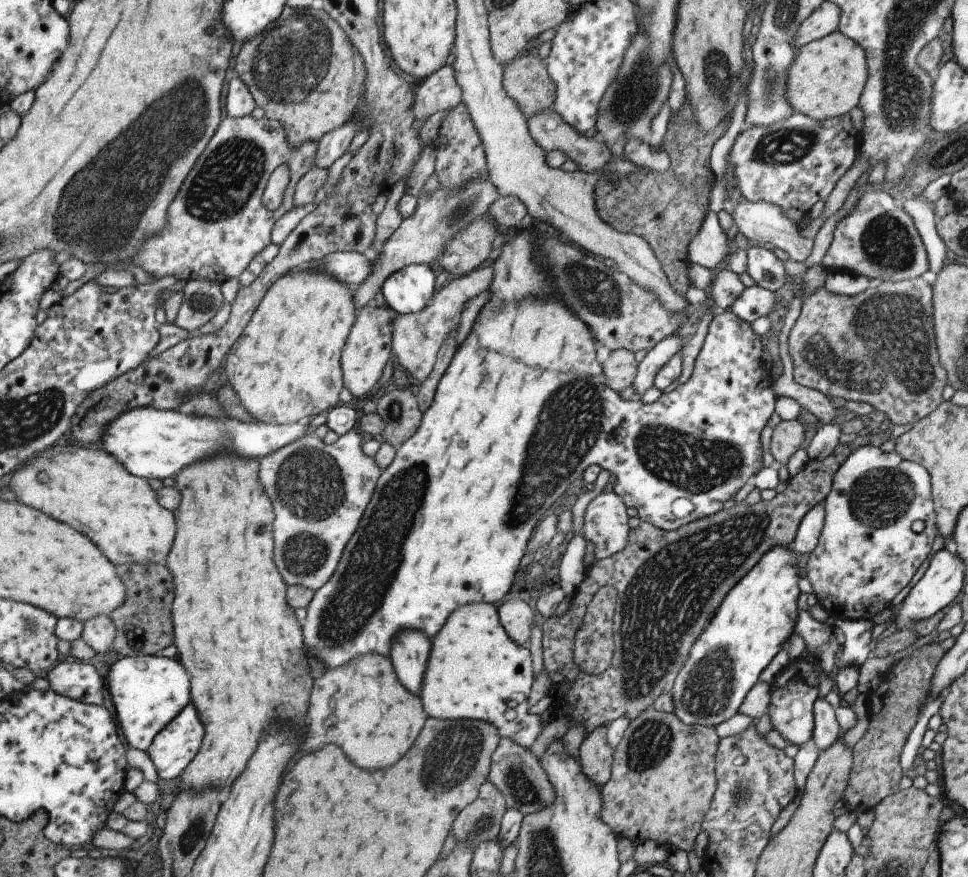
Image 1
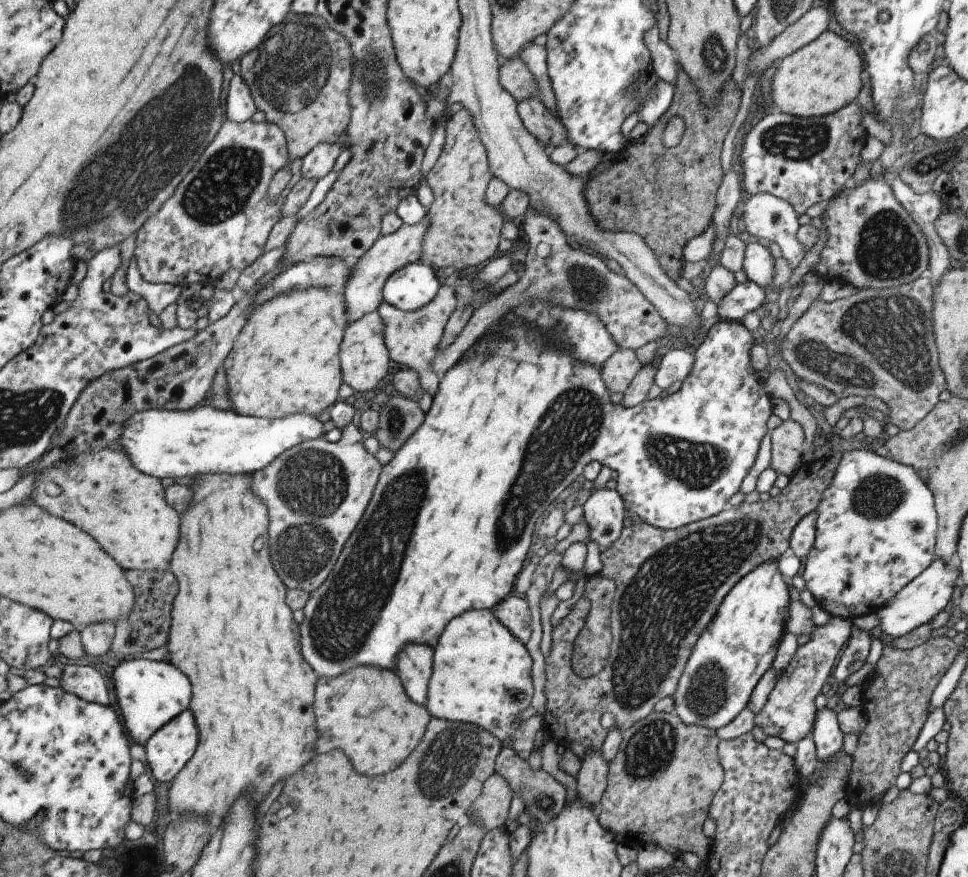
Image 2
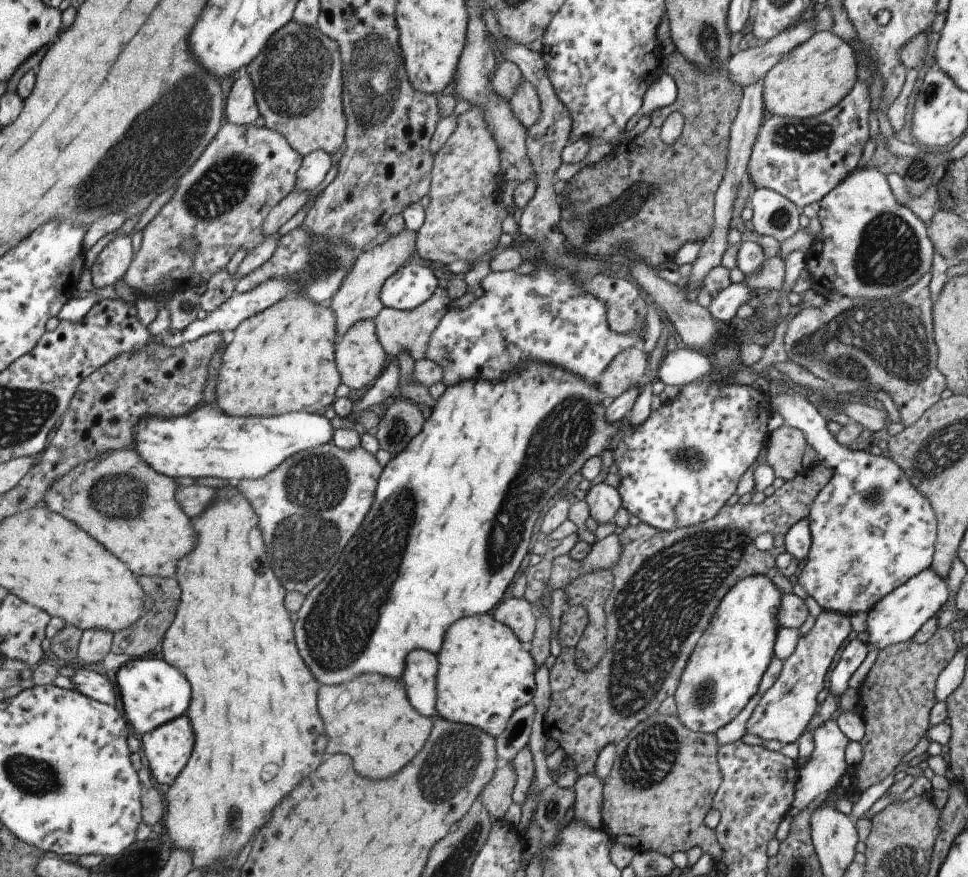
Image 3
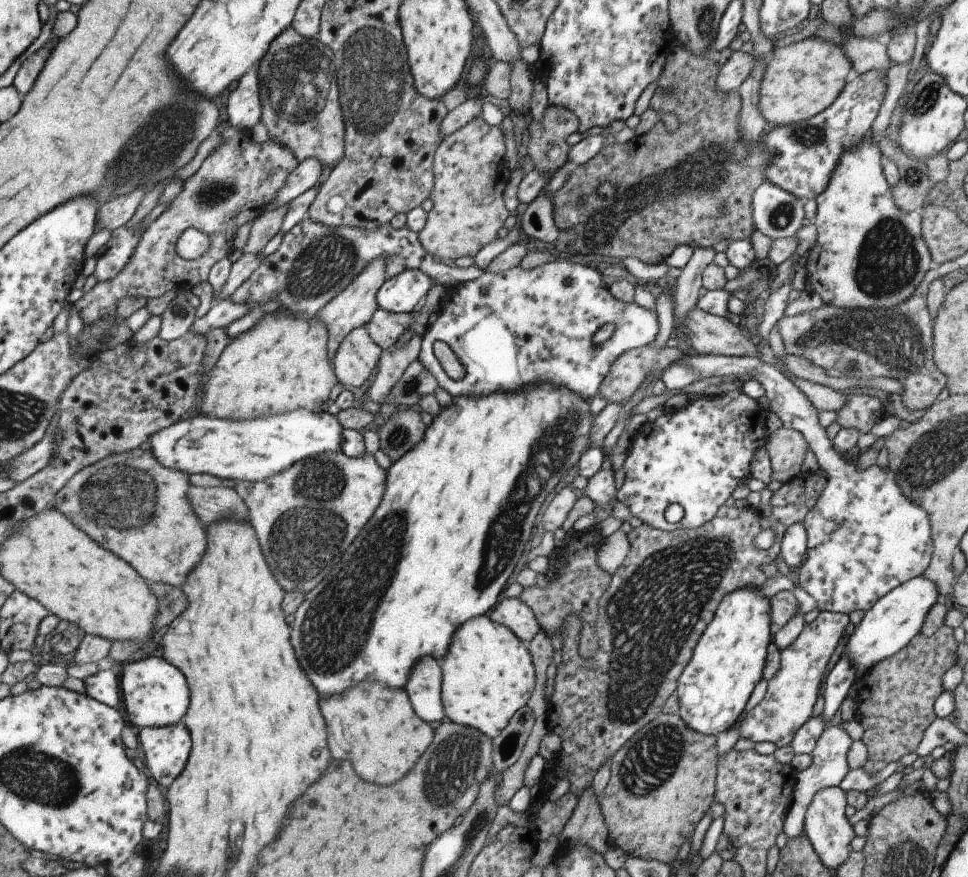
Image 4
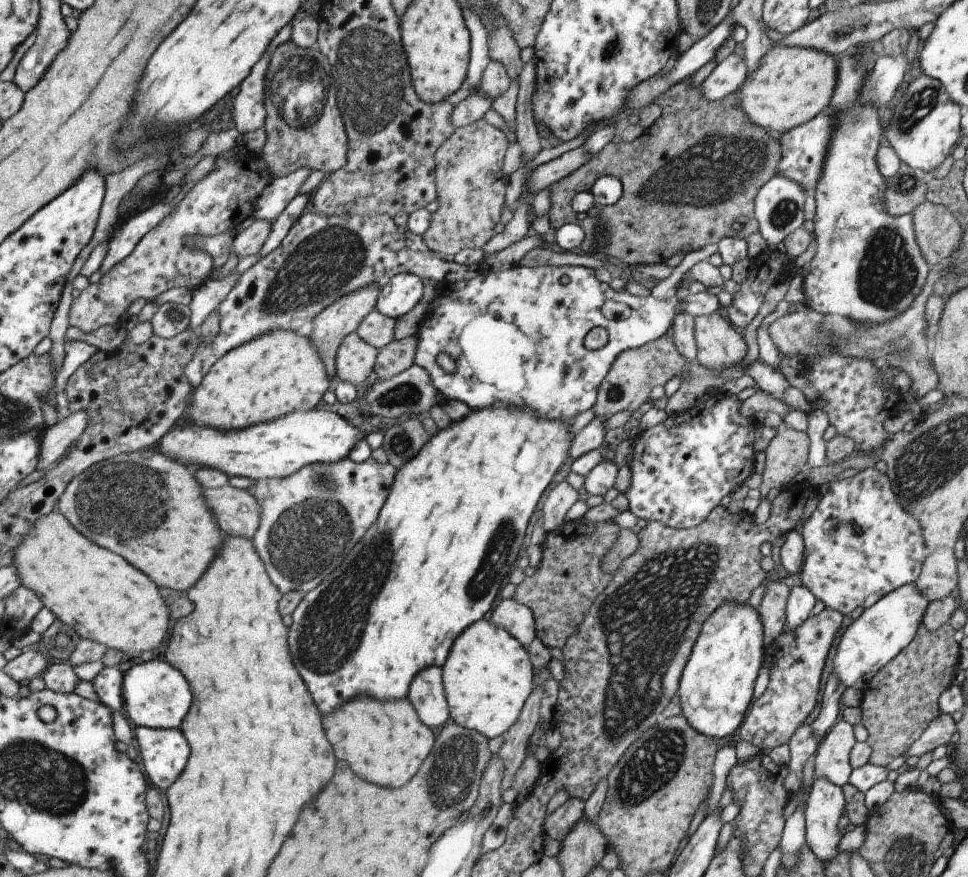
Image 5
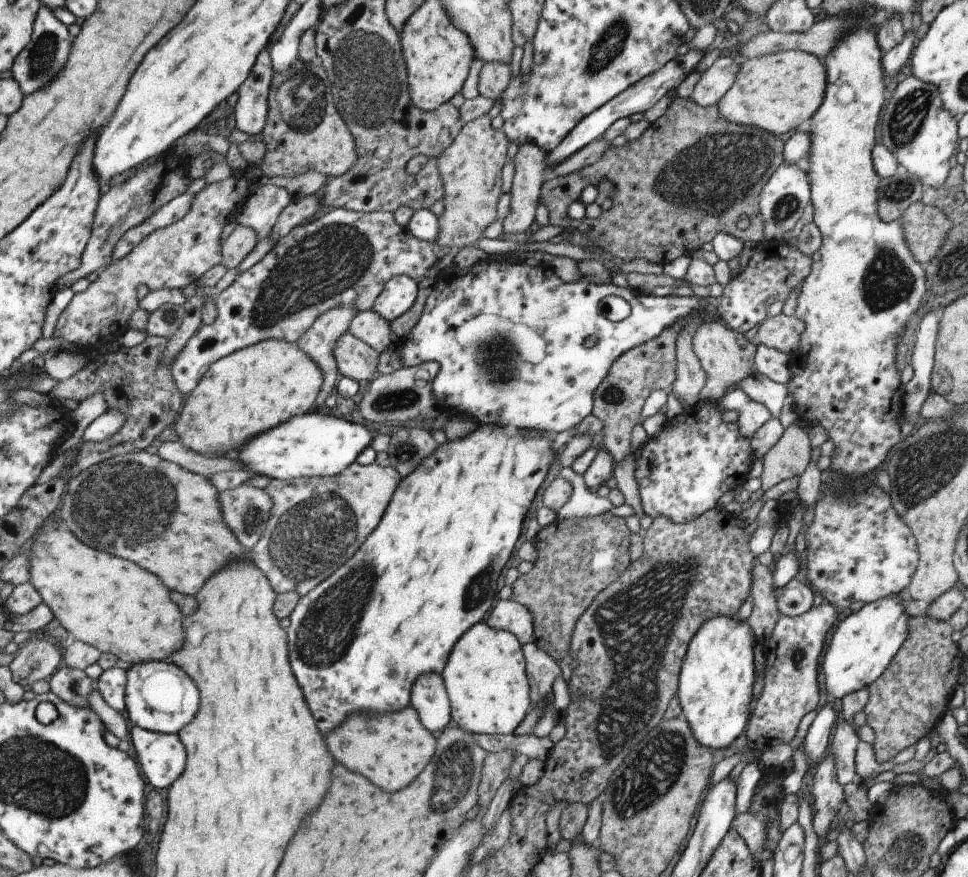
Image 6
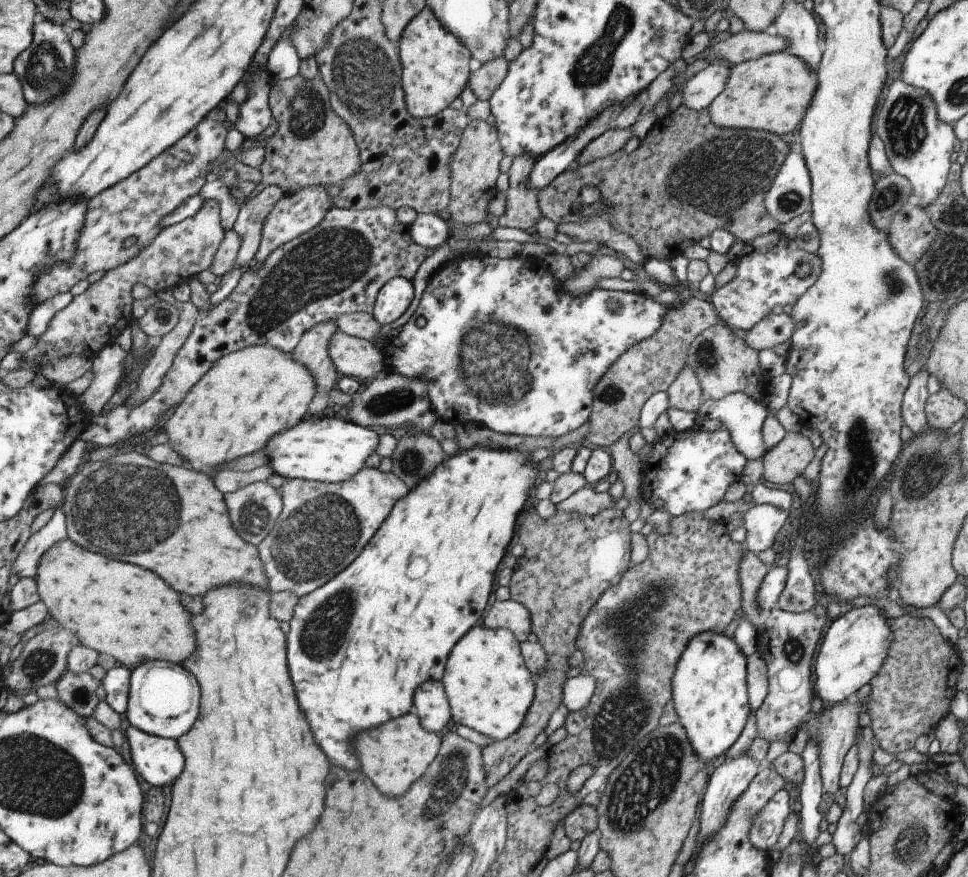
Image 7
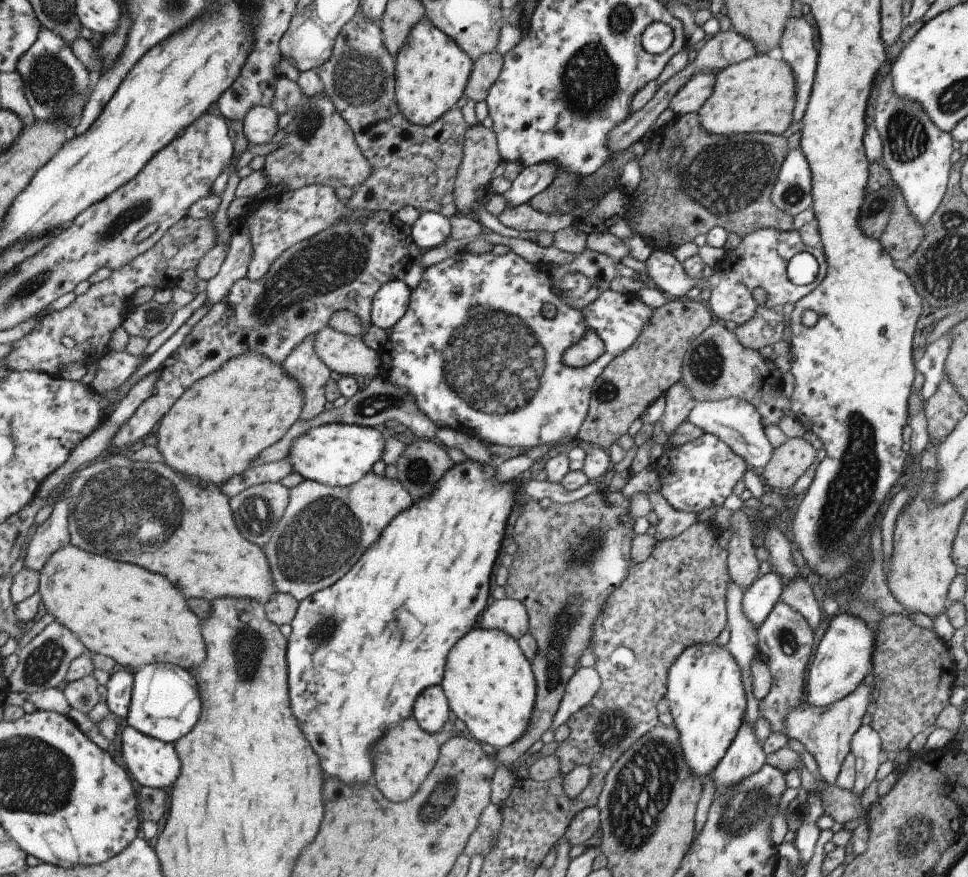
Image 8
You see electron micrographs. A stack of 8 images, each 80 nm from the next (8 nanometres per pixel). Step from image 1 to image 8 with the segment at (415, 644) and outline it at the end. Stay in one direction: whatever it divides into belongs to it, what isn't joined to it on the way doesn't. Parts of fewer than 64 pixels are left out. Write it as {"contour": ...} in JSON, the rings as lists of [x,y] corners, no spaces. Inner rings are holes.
{"contour":[[[440,684],[439,686],[429,686],[429,688],[425,688],[425,690],[415,698],[413,718],[417,720],[417,724],[419,724],[425,732],[433,734],[446,729],[451,717],[452,715],[446,701],[446,696]]]}

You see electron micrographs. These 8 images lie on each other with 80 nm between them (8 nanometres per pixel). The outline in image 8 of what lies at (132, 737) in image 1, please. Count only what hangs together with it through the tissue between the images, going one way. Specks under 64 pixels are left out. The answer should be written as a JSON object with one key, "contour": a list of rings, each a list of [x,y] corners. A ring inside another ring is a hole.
{"contour":[[[149,664],[134,673],[134,692],[128,714],[129,725],[147,736],[175,744],[189,734],[201,716],[201,694],[189,670],[175,664]]]}

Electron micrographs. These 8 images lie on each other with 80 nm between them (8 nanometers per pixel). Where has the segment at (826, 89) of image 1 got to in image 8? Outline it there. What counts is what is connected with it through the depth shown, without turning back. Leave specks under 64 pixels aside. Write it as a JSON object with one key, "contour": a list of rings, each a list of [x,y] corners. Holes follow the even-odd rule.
{"contour":[[[759,54],[730,64],[715,74],[712,95],[698,110],[705,133],[729,137],[743,133],[780,135],[792,123],[796,82],[791,67],[778,54]]]}

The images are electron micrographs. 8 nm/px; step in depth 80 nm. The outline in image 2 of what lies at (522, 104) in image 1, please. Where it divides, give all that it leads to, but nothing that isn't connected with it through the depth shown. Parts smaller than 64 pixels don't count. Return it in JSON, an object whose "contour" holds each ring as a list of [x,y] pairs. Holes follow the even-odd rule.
{"contour":[[[519,57],[500,62],[498,81],[499,86],[516,101],[525,100],[529,96],[537,97],[537,86],[533,82],[533,76]]]}

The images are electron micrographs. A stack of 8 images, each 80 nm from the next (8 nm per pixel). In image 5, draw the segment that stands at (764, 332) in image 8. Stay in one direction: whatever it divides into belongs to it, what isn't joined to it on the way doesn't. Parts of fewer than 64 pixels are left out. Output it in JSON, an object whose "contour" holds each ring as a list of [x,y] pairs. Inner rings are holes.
{"contour":[[[946,260],[928,269],[922,289],[905,311],[892,316],[886,322],[872,326],[871,323],[856,323],[846,316],[821,314],[811,309],[801,309],[789,315],[775,319],[768,324],[770,339],[776,348],[787,358],[795,354],[807,357],[823,355],[828,347],[832,347],[844,357],[871,361],[879,370],[889,368],[905,372],[911,378],[910,390],[914,393],[914,400],[918,401],[931,390],[937,389],[938,376],[930,364],[930,339],[926,337],[926,320],[924,304],[932,292],[931,286],[949,271],[951,264]]]}

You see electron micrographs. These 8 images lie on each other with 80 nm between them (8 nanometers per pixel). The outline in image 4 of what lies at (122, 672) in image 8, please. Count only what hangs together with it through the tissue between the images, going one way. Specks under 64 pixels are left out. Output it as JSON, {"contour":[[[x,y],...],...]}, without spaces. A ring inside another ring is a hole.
{"contour":[[[114,667],[108,671],[98,671],[83,680],[85,681],[86,694],[89,697],[113,708],[121,706],[122,686],[119,668]]]}

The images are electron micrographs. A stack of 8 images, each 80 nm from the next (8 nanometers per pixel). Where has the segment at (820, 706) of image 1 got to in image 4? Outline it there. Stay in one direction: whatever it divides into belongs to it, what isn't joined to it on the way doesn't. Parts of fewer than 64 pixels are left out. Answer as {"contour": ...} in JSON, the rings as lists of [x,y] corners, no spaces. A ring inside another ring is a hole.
{"contour":[[[833,721],[821,731],[820,737],[815,741],[814,749],[810,752],[810,764],[796,772],[794,785],[792,788],[792,799],[785,818],[782,822],[782,830],[787,839],[800,835],[803,828],[804,814],[807,807],[811,804],[814,794],[827,787],[837,787],[841,779],[847,774],[847,761],[845,753],[847,752],[852,740],[845,734],[845,731]]]}

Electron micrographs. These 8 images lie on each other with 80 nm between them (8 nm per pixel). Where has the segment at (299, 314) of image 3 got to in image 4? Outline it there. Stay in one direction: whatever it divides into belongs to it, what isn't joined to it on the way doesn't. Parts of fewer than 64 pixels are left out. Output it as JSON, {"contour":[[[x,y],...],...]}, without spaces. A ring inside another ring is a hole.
{"contour":[[[277,308],[272,313],[262,314],[254,327],[235,337],[223,350],[209,374],[204,399],[197,413],[242,421],[283,414],[295,409],[313,410],[329,399],[331,388],[337,382],[326,353],[327,339],[327,327],[319,320],[319,316],[304,317],[299,313],[277,311]]]}

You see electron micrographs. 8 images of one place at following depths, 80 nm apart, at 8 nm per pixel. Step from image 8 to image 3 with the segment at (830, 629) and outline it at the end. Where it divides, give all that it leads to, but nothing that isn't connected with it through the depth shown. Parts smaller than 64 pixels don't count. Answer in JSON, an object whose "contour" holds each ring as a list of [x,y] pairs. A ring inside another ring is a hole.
{"contour":[[[931,567],[922,570],[870,608],[867,612],[866,629],[861,635],[863,642],[869,651],[877,649],[879,652],[882,648],[909,641],[919,627],[943,606],[947,597],[945,579],[940,578]]]}

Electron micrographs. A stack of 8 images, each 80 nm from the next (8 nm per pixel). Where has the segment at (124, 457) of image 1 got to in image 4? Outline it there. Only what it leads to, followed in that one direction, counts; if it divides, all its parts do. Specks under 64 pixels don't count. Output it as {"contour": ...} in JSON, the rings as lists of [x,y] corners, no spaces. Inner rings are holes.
{"contour":[[[303,409],[242,421],[220,419],[205,413],[197,413],[195,416],[185,417],[183,420],[179,420],[179,422],[162,428],[159,432],[151,435],[147,447],[163,466],[168,469],[179,470],[189,476],[201,472],[201,474],[213,474],[213,476],[235,482],[259,482],[278,472],[285,471],[291,464],[304,458],[319,455],[325,451],[339,451],[342,430],[334,416],[325,412],[316,413]]]}

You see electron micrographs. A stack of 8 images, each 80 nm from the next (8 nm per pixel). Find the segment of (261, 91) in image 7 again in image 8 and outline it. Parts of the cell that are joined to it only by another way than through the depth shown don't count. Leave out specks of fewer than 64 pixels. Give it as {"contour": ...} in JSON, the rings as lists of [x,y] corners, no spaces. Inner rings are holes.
{"contour":[[[257,105],[250,108],[244,118],[243,132],[249,143],[263,144],[270,140],[277,131],[278,114],[270,107]]]}

